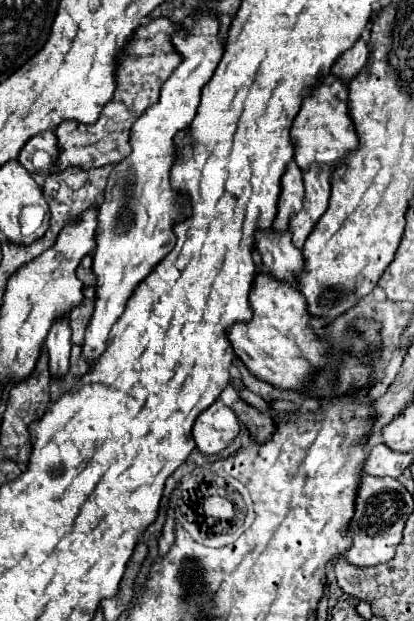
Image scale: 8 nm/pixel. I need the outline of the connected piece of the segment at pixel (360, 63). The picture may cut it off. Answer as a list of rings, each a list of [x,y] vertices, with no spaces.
[[[365,30],[365,34],[359,38],[359,42],[355,42],[355,46],[351,50],[347,50],[347,54],[343,54],[343,58],[339,58],[339,62],[335,62],[331,74],[341,78],[343,82],[351,82],[365,68],[367,58],[369,58],[369,50],[367,50],[367,30]]]

